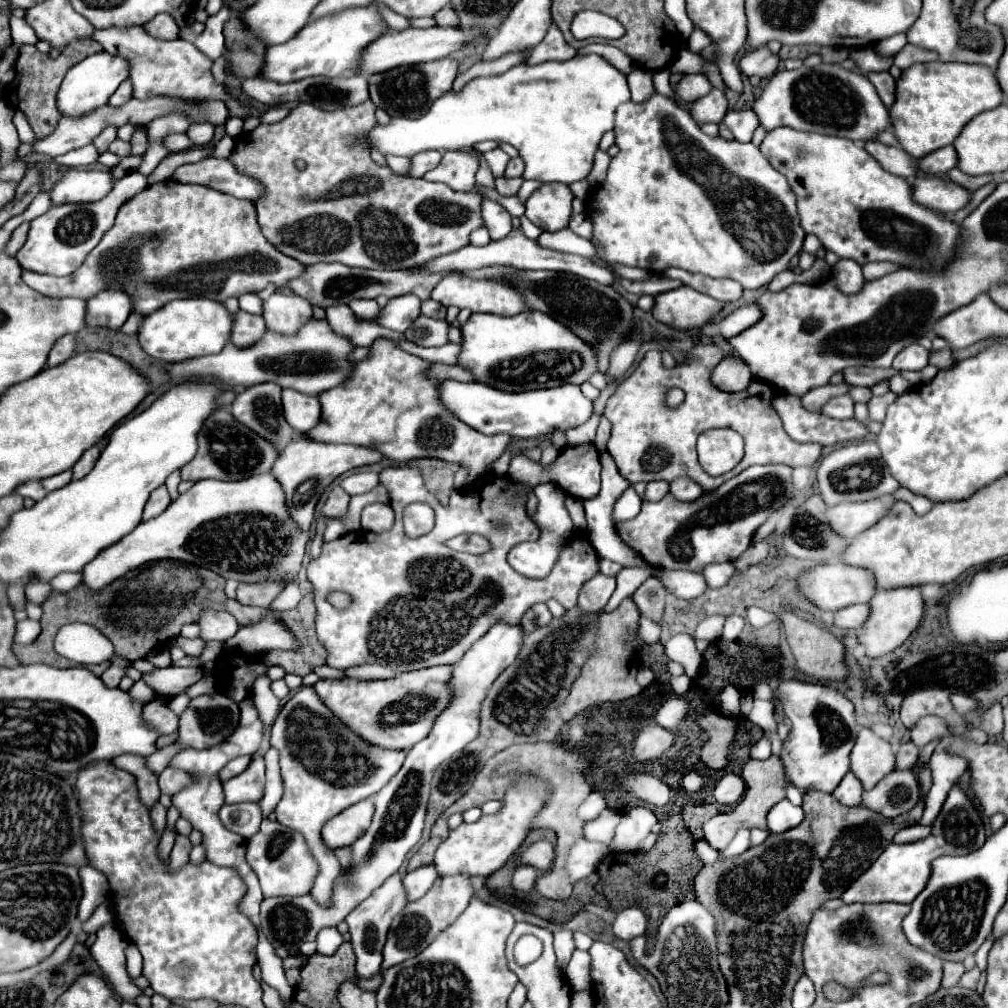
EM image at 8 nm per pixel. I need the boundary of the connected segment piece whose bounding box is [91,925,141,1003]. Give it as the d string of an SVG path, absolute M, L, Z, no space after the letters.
M103 925L97 931L97 939L91 947L91 955L97 961L99 969L105 973L113 989L125 999L131 1001L141 993L139 987L133 985L133 979L125 969L125 947L127 939L117 925Z

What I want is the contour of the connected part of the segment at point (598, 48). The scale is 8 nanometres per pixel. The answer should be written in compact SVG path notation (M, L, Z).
M593 43L593 45L587 45L585 49L579 51L581 55L587 55L587 53L595 53L599 57L603 57L605 61L609 61L613 67L617 67L621 73L629 75L633 69L635 69L635 63L625 55L621 53L617 47L613 45L601 45L601 43Z

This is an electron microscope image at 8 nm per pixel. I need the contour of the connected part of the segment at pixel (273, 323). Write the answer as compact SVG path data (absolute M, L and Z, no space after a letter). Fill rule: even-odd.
M277 291L263 303L263 319L267 329L281 335L295 335L311 317L311 303L293 293Z

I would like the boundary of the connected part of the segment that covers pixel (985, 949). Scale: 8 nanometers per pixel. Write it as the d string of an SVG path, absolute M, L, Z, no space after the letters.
M989 937L981 947L979 947L979 951L975 953L975 961L977 961L977 967L979 967L979 971L985 971L985 967L987 967L987 953L989 953L989 949L991 949L991 945L993 945L993 939Z

